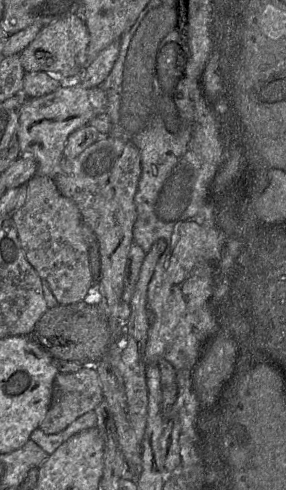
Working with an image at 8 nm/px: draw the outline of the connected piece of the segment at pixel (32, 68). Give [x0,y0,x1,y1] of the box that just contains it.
[20,13,89,80]

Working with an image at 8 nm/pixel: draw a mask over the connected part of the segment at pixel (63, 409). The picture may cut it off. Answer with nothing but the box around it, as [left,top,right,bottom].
[39,366,102,435]

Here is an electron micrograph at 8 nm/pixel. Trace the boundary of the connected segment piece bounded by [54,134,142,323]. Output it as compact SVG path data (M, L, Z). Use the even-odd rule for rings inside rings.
M101 135L98 140L75 158L63 158L54 182L62 196L72 200L78 207L82 222L87 224L95 234L101 258L99 286L105 309L109 310L109 319L119 318L119 304L125 292L125 266L133 242L133 228L137 218L134 197L141 175L141 158L139 149L131 142Z

